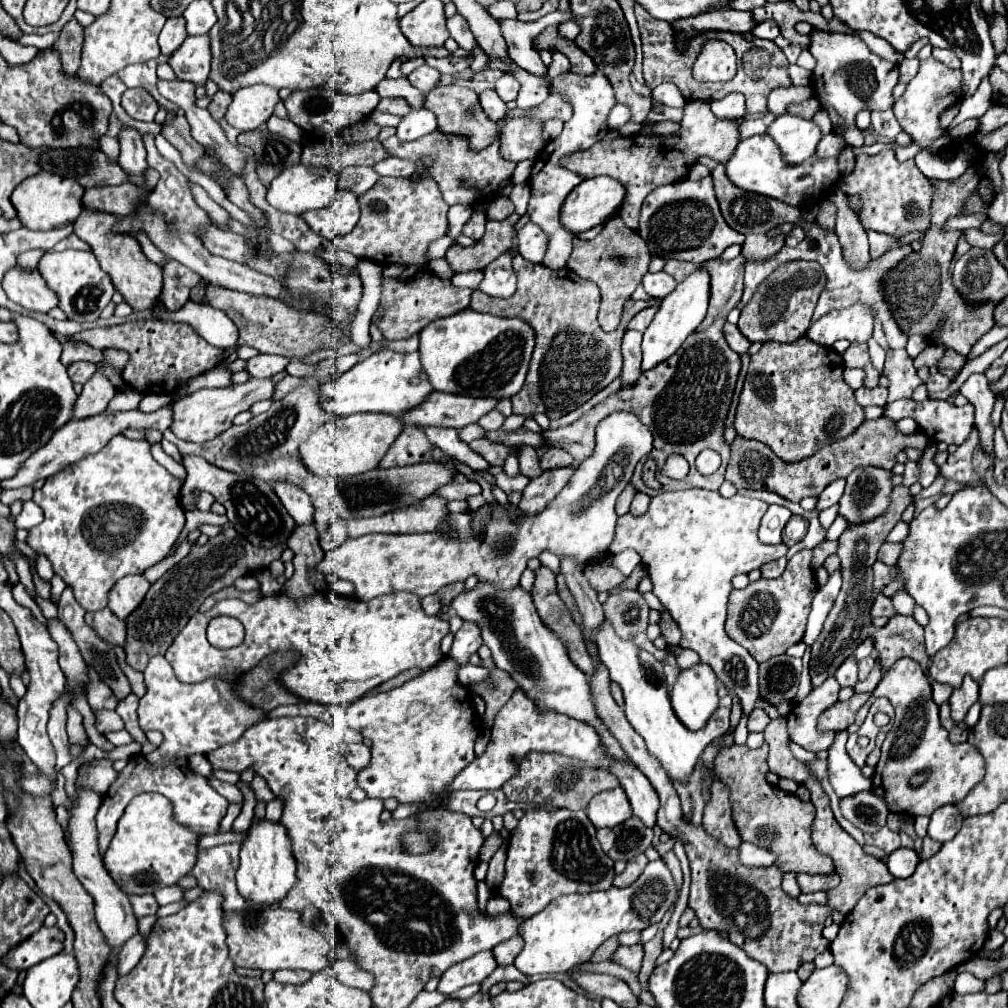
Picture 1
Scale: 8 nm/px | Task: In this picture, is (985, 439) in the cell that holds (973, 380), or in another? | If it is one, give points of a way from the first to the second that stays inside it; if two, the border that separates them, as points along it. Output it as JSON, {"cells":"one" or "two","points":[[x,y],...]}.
{"cells":"one","points":[[984,430]]}

